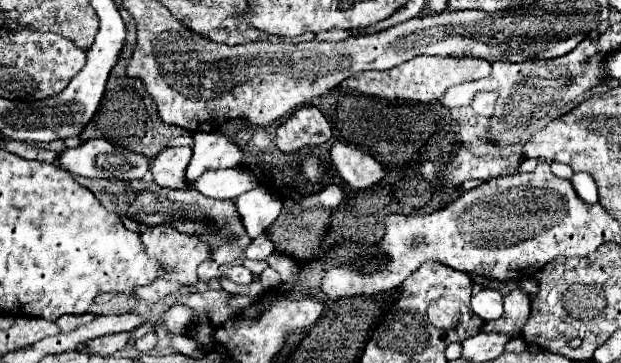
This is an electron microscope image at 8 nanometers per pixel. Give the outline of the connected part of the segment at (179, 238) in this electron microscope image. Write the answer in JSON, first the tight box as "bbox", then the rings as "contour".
{"bbox":[133,225,211,303],"contour":[[[159,225],[147,227],[139,235],[141,235],[141,243],[143,243],[143,249],[147,251],[147,255],[157,257],[159,263],[163,263],[163,267],[167,267],[167,275],[163,279],[155,279],[147,287],[137,287],[133,291],[133,295],[137,299],[143,299],[147,303],[157,303],[163,297],[167,297],[171,293],[177,293],[181,287],[189,287],[189,285],[195,285],[199,281],[197,267],[211,257],[209,243],[201,241],[199,235],[187,235],[187,233],[179,233],[175,229],[167,229],[167,227],[159,229]]]}

